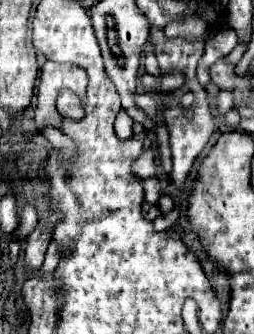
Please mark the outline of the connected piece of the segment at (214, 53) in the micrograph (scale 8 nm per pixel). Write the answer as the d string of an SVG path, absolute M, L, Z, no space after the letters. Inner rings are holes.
M232 28L224 29L205 42L205 50L197 66L197 79L206 86L210 78L210 67L220 58L227 56L235 48L238 36Z

